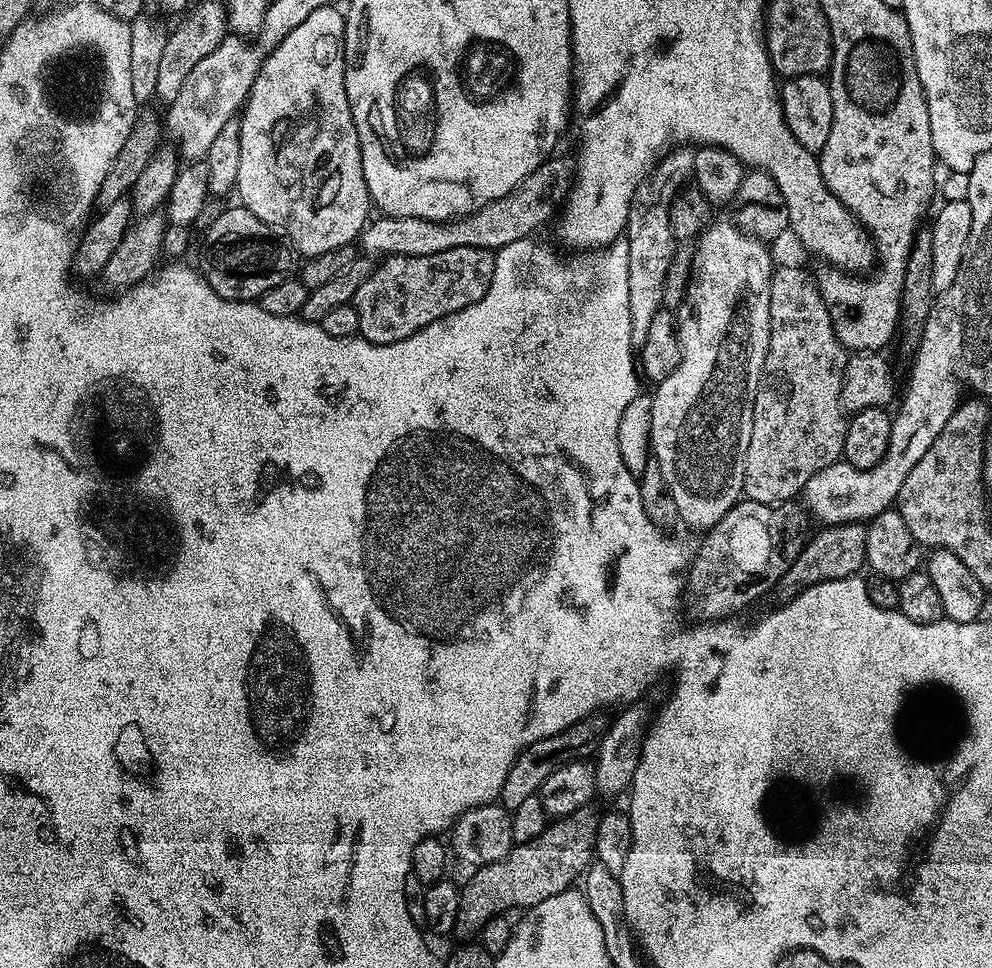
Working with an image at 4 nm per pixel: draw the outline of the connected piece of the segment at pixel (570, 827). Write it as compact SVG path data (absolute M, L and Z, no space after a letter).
M591 807L579 808L574 814L553 819L530 842L516 844L505 860L479 865L473 871L476 873L460 884L455 939L471 941L479 937L496 916L508 914L511 908L533 908L538 902L546 902L546 898L554 898L554 894L573 887L594 860L598 816L592 811Z

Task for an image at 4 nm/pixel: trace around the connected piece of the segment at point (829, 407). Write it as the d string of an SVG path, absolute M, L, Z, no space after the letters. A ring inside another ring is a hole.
M788 264L785 268L777 267L772 274L772 285L770 286L770 346L766 354L766 362L762 366L760 375L760 385L756 391L756 401L754 402L754 422L752 423L752 433L750 434L750 446L746 450L746 462L744 463L744 496L754 502L763 504L777 505L785 502L792 502L803 493L806 482L814 478L826 466L837 463L844 454L844 439L848 429L848 420L846 419L846 409L840 402L842 394L842 382L844 381L844 371L848 365L850 355L849 349L845 348L839 337L836 336L836 330L832 325L830 310L820 293L820 285L808 272L803 272L800 268Z

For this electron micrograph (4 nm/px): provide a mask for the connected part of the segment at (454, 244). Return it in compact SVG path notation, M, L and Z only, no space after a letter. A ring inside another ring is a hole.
M552 156L541 163L514 191L494 202L480 207L472 215L451 221L436 221L422 218L398 218L381 215L371 219L358 237L361 251L367 255L384 258L396 256L423 256L441 253L442 250L470 246L490 249L495 252L502 246L520 241L522 237L532 236L550 216L555 213L554 202L568 191L574 178L571 161Z

